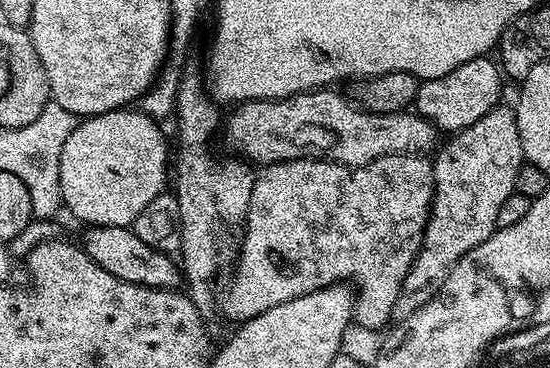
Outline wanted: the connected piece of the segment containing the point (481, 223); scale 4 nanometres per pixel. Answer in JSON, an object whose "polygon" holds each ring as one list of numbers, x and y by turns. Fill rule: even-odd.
{"polygon":[[496,107,490,109,485,115,481,115,481,119,477,119,477,123,473,123,469,127,465,127,460,133,454,134,450,138,451,141,443,150,440,148,433,157,433,168,435,170,435,194,431,200,431,213,427,216,427,226,423,232,423,248,415,257,415,262,409,267,409,271,405,275,405,283,401,287,401,295,395,304,394,316,402,319,407,317,413,311,417,311,427,300,438,293,439,288,445,283,445,279,449,275,449,271,464,257,469,251,473,251,473,247,477,247,481,243,485,243,485,239,489,239,495,233,497,228,497,214,501,212,501,203,505,203,505,199,509,199,509,195,515,192,515,184,517,183,517,171,525,163,523,148,521,147,521,135,517,131,517,119,515,118,514,108]]}

